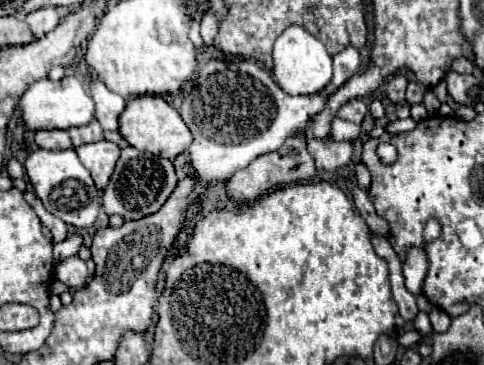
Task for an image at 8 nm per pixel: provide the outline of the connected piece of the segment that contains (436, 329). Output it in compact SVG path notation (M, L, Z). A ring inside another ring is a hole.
M432 307L432 311L428 315L430 315L430 323L432 323L432 333L444 333L450 327L452 319L442 309Z

